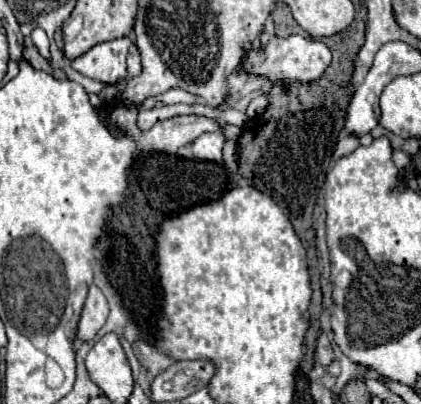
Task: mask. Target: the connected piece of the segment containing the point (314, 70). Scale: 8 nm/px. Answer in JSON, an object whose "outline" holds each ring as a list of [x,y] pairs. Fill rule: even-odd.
{"outline":[[[289,35],[289,37],[271,37],[263,49],[255,47],[245,51],[241,69],[247,75],[267,77],[271,83],[281,83],[283,89],[289,89],[289,85],[293,83],[317,81],[329,67],[329,63],[331,63],[331,51],[323,41],[305,39],[303,35]]]}

